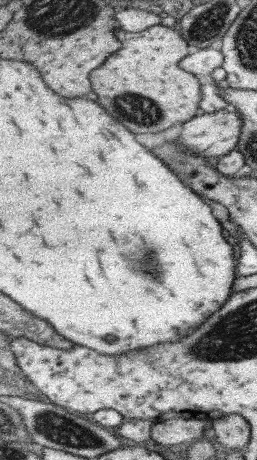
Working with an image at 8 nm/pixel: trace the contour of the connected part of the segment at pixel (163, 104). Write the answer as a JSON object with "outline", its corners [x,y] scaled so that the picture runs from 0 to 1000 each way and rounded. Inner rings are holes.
{"outline":[[[615,52],[545,72],[451,63],[451,76],[475,89],[475,111],[451,111],[358,163],[366,198],[412,241],[521,289],[623,289],[700,263],[724,267],[763,257],[790,215],[790,172],[693,146],[743,113],[712,74]],[[553,180],[584,180],[584,198],[615,198],[615,215],[591,215]]]}

